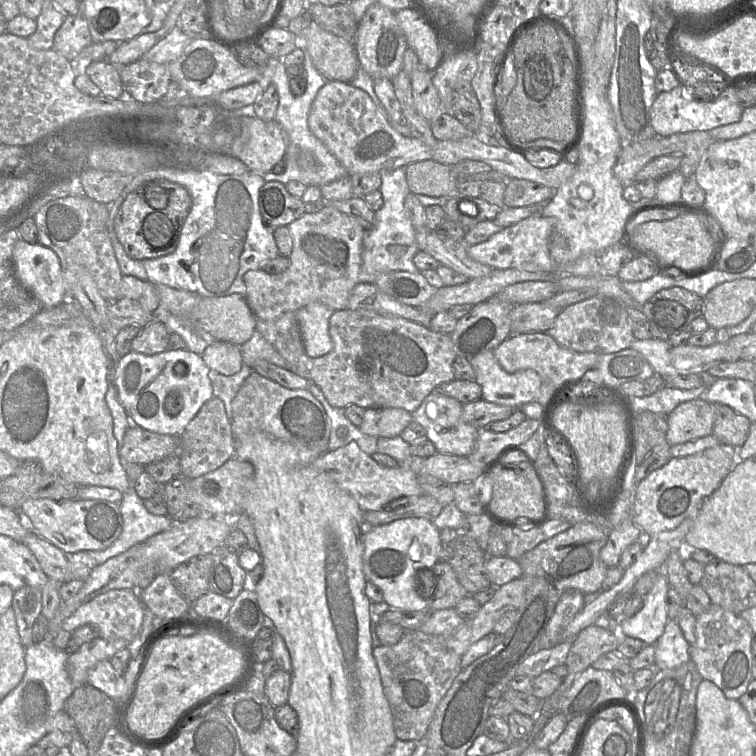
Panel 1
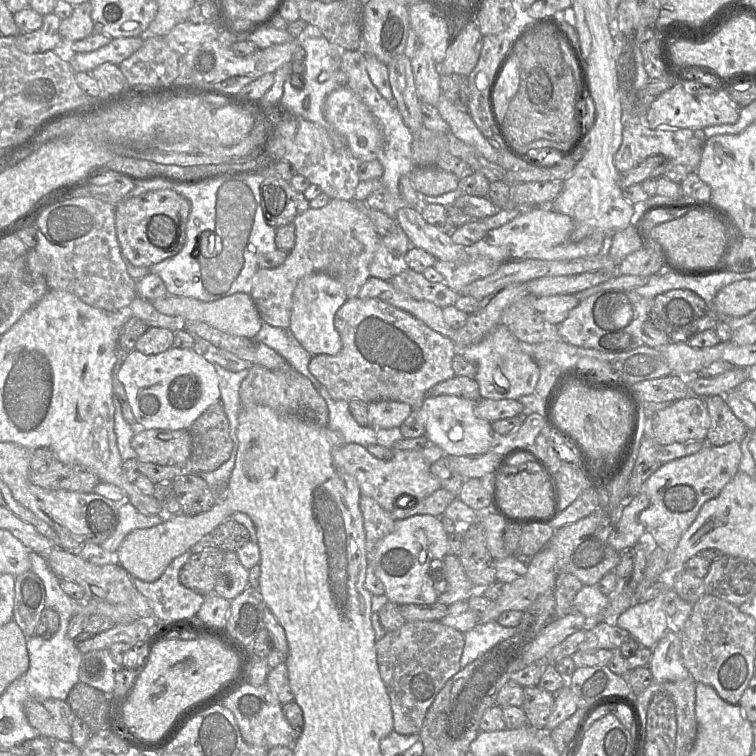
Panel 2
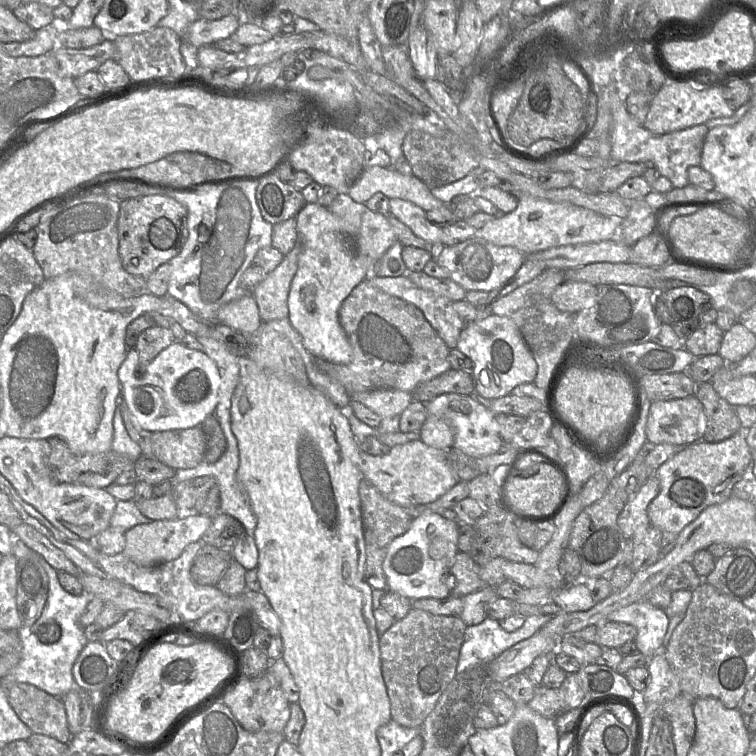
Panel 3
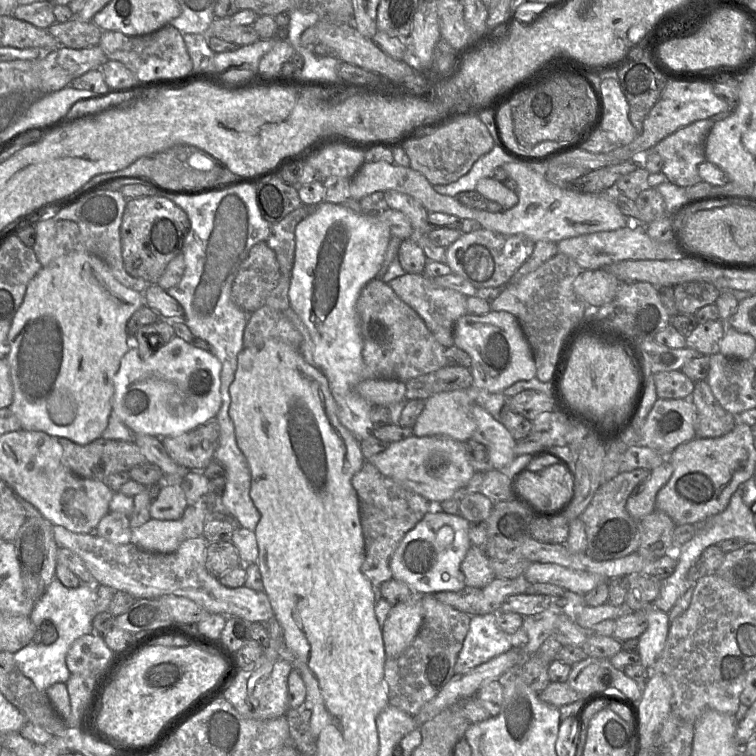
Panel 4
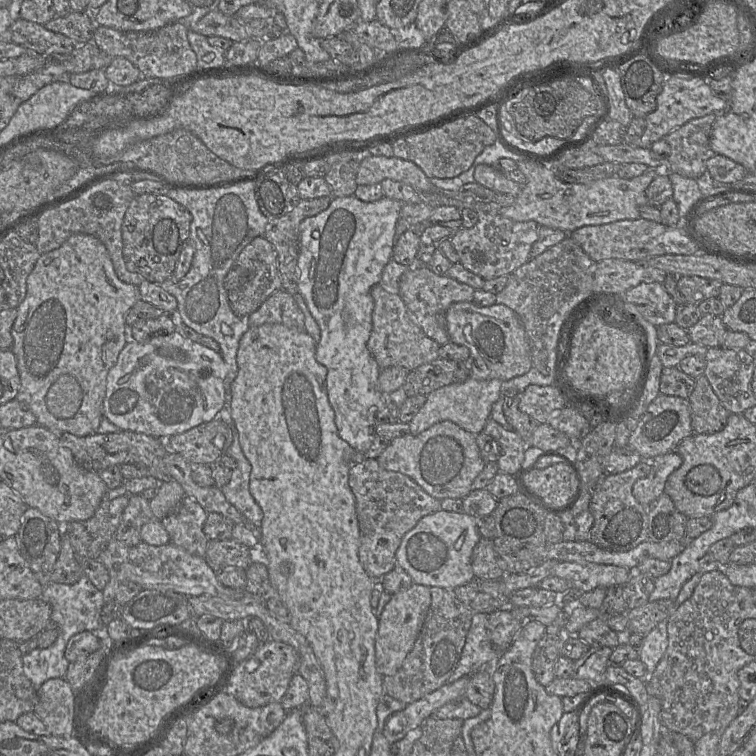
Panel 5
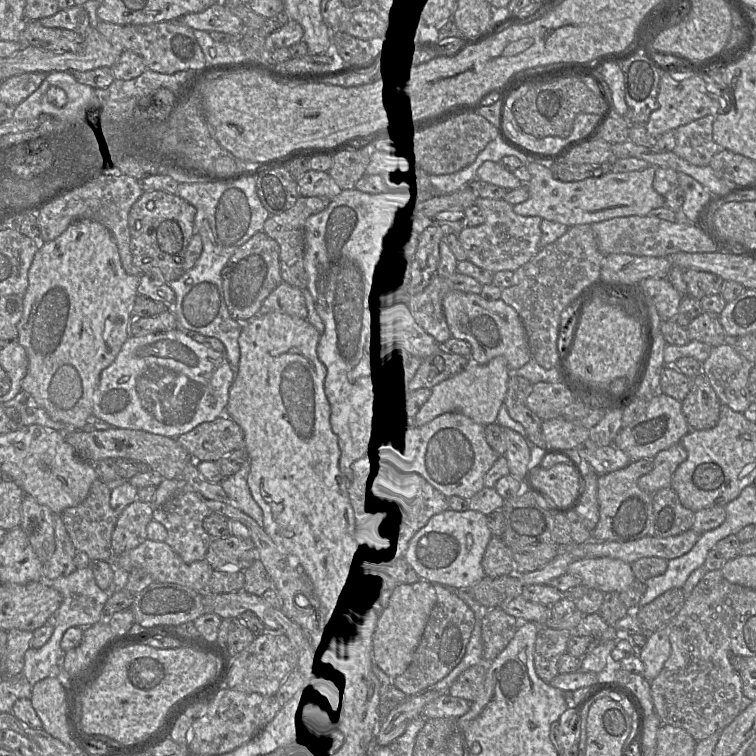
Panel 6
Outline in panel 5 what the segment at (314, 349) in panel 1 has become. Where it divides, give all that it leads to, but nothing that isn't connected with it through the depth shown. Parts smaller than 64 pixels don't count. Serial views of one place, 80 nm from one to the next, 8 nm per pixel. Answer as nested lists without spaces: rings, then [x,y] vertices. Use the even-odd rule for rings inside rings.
[[[355,195],[348,197],[335,197],[331,200],[329,207],[325,211],[319,213],[316,216],[304,219],[300,224],[298,290],[303,296],[311,315],[316,320],[320,328],[320,338],[316,347],[316,359],[327,369],[326,392],[329,402],[335,413],[335,424],[338,434],[340,438],[346,441],[358,455],[364,455],[364,453],[371,446],[373,440],[376,437],[375,430],[378,426],[377,414],[379,411],[384,409],[388,403],[391,403],[389,395],[385,395],[378,388],[378,378],[381,373],[381,369],[368,349],[368,341],[372,331],[372,314],[374,310],[374,300],[370,292],[373,286],[381,282],[382,273],[388,262],[393,257],[396,224],[400,217],[400,211],[402,207],[403,203],[401,201],[391,199],[386,196],[375,202],[363,202],[359,200]]]

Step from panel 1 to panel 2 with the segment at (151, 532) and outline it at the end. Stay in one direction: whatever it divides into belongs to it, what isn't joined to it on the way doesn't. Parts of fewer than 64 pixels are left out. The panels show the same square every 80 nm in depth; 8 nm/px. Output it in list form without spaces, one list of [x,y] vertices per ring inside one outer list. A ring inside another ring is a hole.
[[[125,499],[118,503],[119,520],[112,536],[105,540],[101,546],[104,550],[116,554],[124,538],[135,529],[150,528],[163,523],[167,518],[174,515],[153,515],[147,516],[140,513],[134,506]]]

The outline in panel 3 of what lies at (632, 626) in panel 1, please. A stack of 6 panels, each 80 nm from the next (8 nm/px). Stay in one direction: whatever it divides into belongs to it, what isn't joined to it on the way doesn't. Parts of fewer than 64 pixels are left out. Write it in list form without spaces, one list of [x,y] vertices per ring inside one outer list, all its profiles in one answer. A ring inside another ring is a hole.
[[[640,600],[612,612],[608,621],[622,622],[637,630],[635,644],[640,653],[651,658],[662,649],[669,618],[663,609]]]

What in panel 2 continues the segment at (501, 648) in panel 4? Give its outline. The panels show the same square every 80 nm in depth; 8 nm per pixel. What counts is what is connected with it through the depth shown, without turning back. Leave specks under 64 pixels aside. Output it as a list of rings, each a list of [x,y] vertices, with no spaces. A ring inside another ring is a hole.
[[[497,621],[478,623],[464,633],[464,649],[460,667],[466,667],[500,642],[510,638],[516,631],[517,626],[503,627]]]

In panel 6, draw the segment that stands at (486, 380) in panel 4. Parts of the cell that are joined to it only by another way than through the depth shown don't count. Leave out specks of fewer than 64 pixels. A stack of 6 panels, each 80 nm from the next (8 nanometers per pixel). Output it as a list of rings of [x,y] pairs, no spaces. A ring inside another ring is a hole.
[[[450,291],[443,297],[442,307],[451,338],[470,345],[473,363],[484,365],[497,356],[504,356],[509,369],[516,370],[531,360],[527,335],[519,315],[501,299],[488,301],[480,294]]]

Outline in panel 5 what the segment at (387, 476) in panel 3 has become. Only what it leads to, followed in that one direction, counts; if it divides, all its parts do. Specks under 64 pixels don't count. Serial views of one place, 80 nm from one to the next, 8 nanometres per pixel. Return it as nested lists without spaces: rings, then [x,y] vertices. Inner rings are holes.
[[[448,420],[438,422],[418,435],[409,433],[391,440],[376,460],[385,470],[410,477],[426,493],[439,500],[468,496],[475,478],[486,465],[476,435]]]

